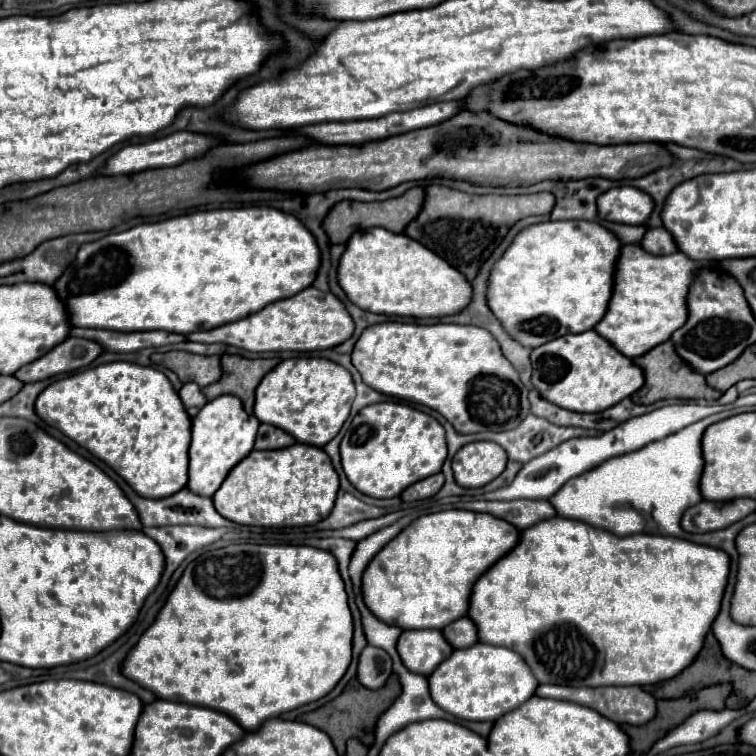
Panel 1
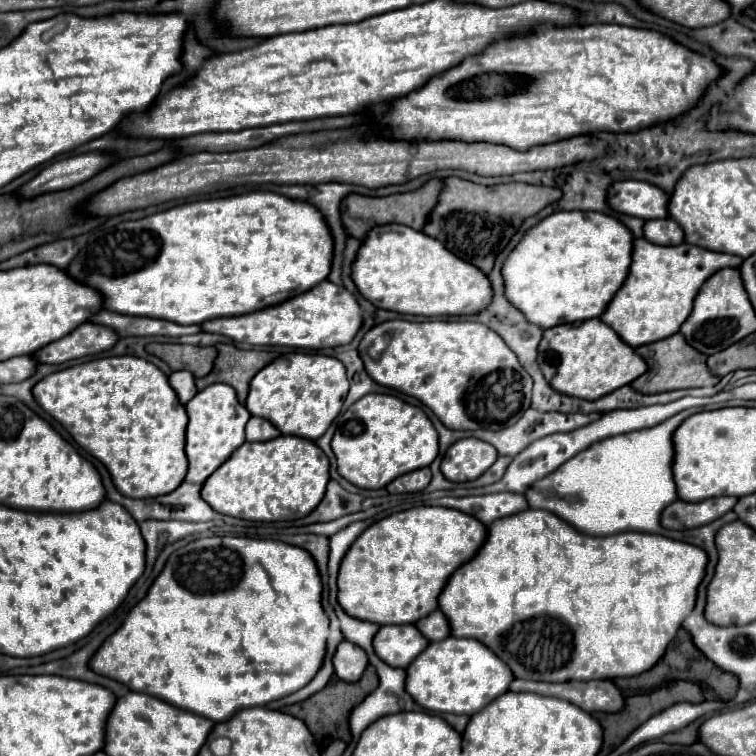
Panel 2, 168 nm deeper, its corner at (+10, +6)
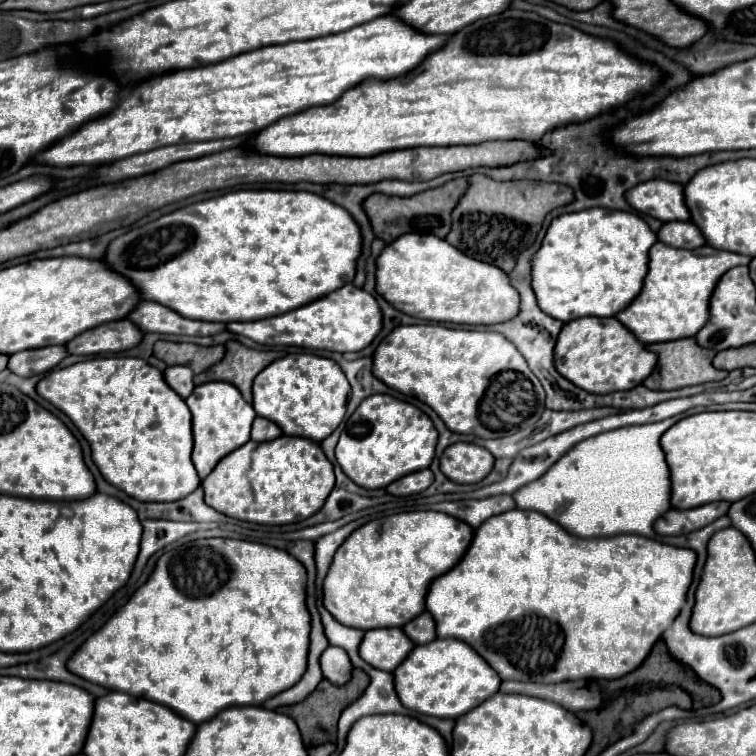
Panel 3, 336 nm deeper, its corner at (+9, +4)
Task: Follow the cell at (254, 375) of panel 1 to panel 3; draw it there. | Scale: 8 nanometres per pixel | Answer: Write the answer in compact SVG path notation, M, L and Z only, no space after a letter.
M228 341L224 359L208 371L194 375L194 383L202 385L208 381L228 381L236 385L242 397L250 403L254 377L272 361L276 361L276 351L256 351L240 345L238 341Z

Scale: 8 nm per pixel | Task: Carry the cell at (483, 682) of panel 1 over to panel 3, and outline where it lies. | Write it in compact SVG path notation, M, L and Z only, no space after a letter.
M434 639L426 645L416 645L394 671L394 687L404 707L444 719L458 719L472 711L490 695L498 693L500 683L500 675L486 663L486 659L458 639Z

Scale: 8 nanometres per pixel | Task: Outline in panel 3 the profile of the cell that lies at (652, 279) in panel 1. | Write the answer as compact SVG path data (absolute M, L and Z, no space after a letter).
M654 243L650 249L648 275L644 279L644 287L638 297L622 309L616 319L628 327L636 335L636 339L644 345L674 341L682 337L696 335L706 319L708 319L708 303L710 295L718 283L718 279L736 265L748 265L746 255L718 251L714 247L698 247L698 249L674 249L664 243Z

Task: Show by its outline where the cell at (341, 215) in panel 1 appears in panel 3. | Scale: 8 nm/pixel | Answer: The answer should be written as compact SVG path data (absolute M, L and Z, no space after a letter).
M452 179L446 185L440 185L436 189L428 189L424 193L418 193L414 197L388 197L374 193L364 199L362 209L366 211L372 231L376 237L380 237L384 243L392 243L396 237L404 233L424 233L424 235L436 235L436 237L446 237L450 231L450 213L462 193L468 187L468 179Z

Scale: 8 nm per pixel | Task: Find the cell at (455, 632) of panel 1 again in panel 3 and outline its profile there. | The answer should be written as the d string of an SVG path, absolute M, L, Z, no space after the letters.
M428 611L418 615L418 619L412 619L410 623L406 623L404 631L406 635L410 635L414 643L430 643L436 639L436 623Z

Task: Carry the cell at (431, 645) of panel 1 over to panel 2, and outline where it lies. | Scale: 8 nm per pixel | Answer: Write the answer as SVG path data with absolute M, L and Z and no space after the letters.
M383 625L373 637L373 649L381 661L407 669L409 661L417 657L429 645L429 641L417 631L415 625Z

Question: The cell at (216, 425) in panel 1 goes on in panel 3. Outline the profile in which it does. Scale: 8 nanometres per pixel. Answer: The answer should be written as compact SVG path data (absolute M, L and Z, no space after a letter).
M224 381L198 385L186 399L186 405L192 411L192 435L194 435L192 461L198 471L198 477L206 479L222 457L226 457L228 453L250 441L250 425L256 413L252 405L242 399L240 391Z

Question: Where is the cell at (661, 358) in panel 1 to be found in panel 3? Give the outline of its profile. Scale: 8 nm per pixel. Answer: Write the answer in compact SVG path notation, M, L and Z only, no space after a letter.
M676 339L676 341L666 341L666 343L654 343L646 345L648 351L654 351L658 355L658 365L652 371L652 375L642 383L648 389L658 389L658 391L672 391L672 389L682 389L690 385L700 385L708 381L722 381L728 373L718 371L712 367L712 357L716 355L714 351L706 351L698 347L696 339Z

